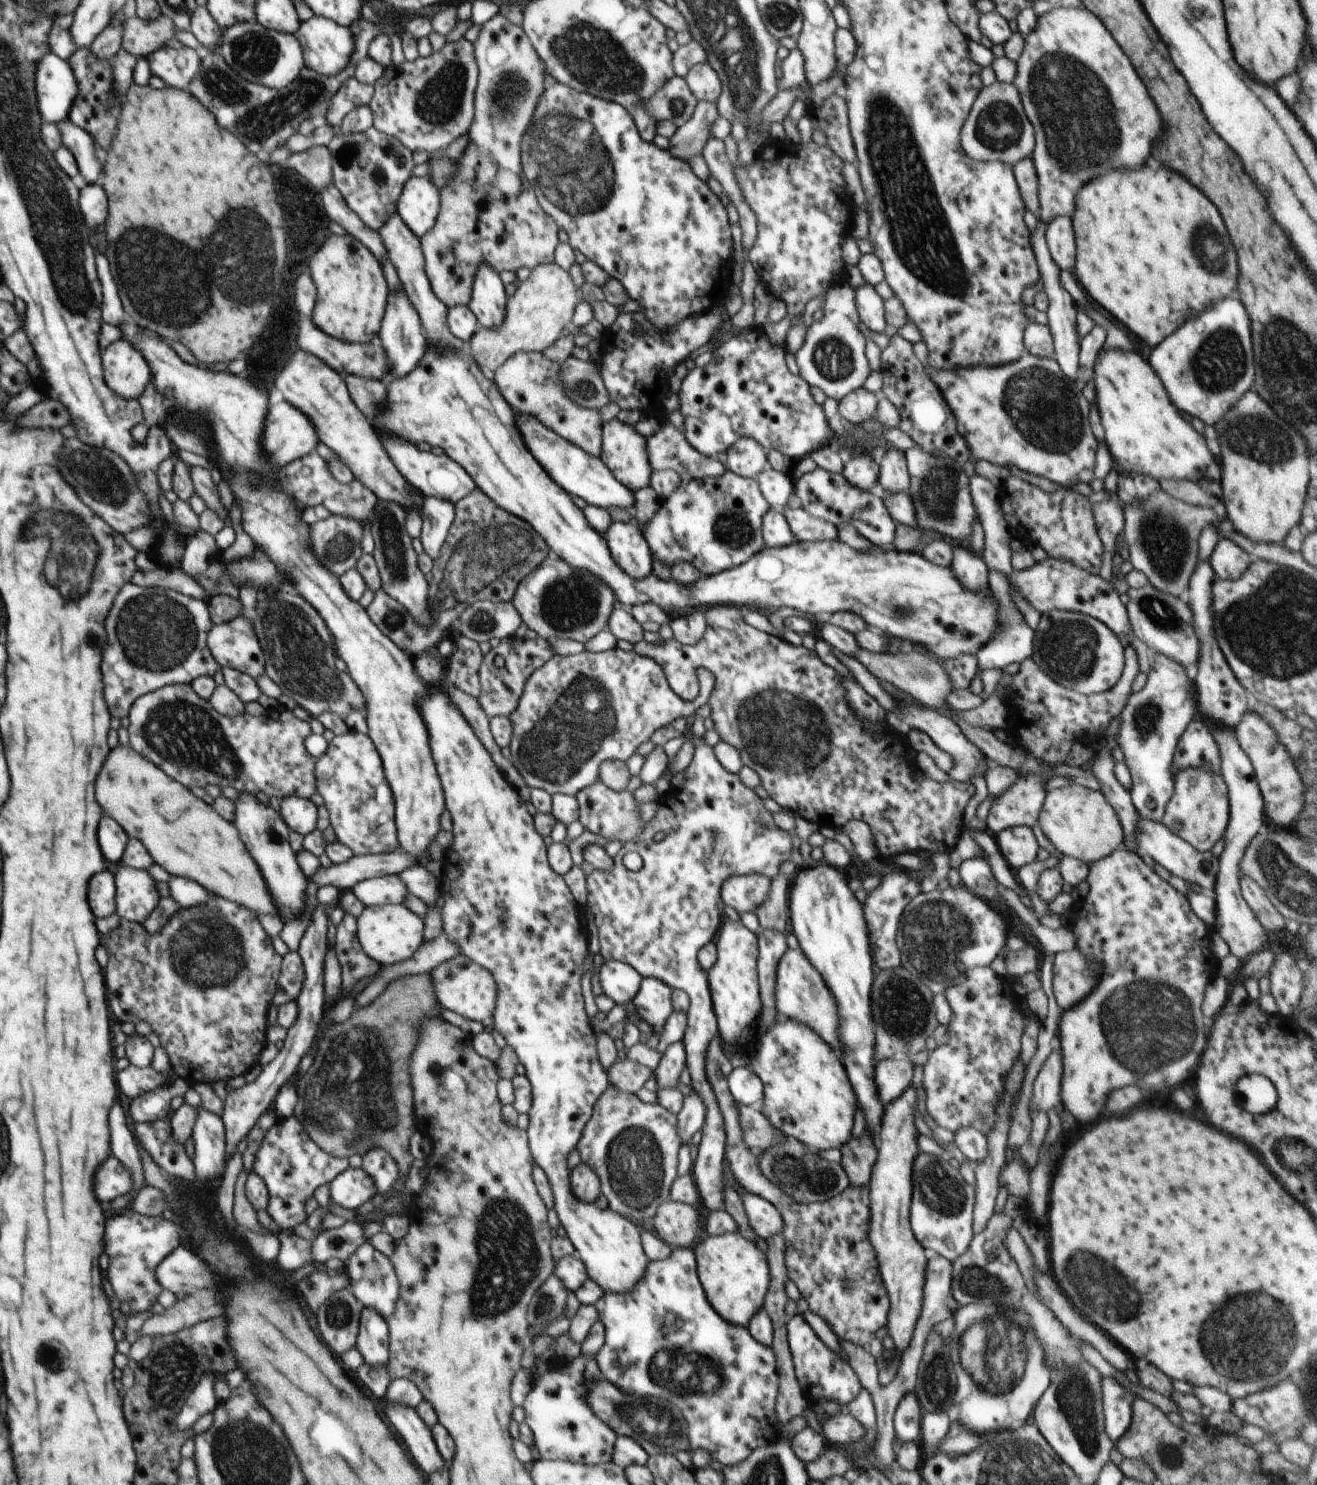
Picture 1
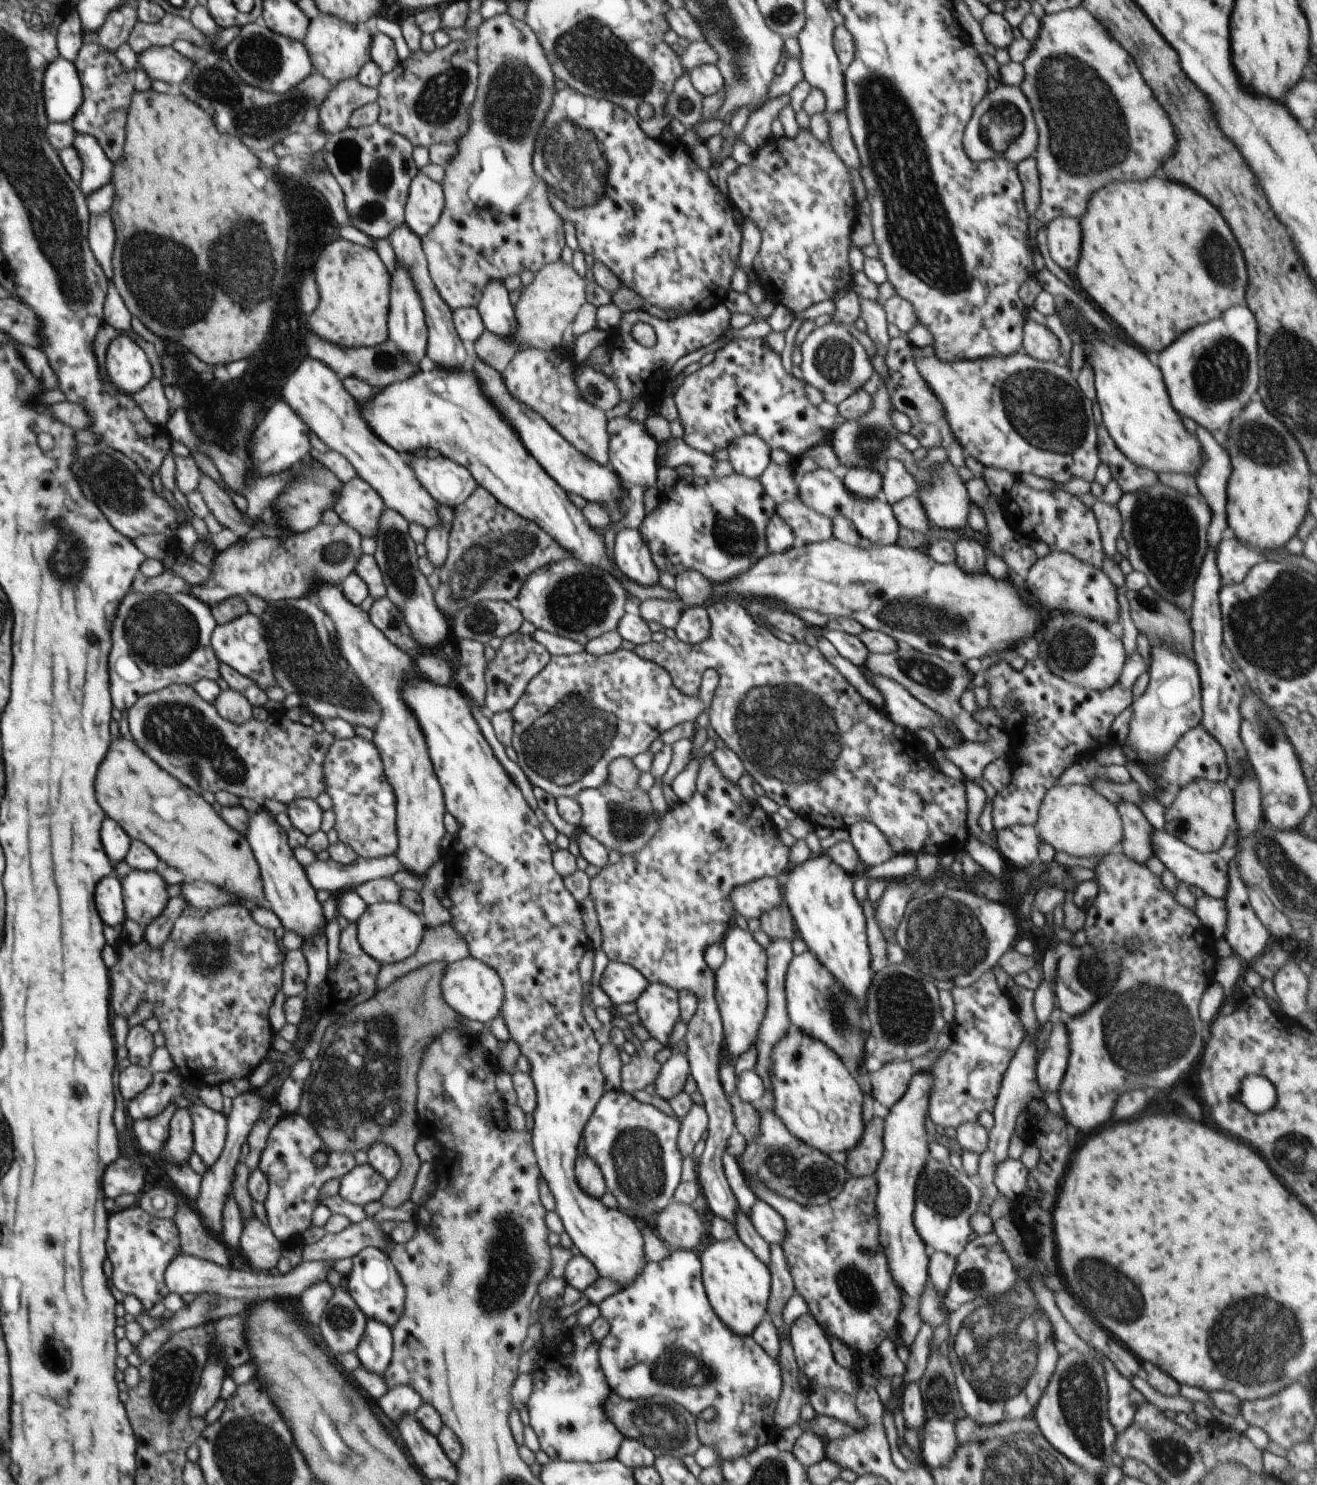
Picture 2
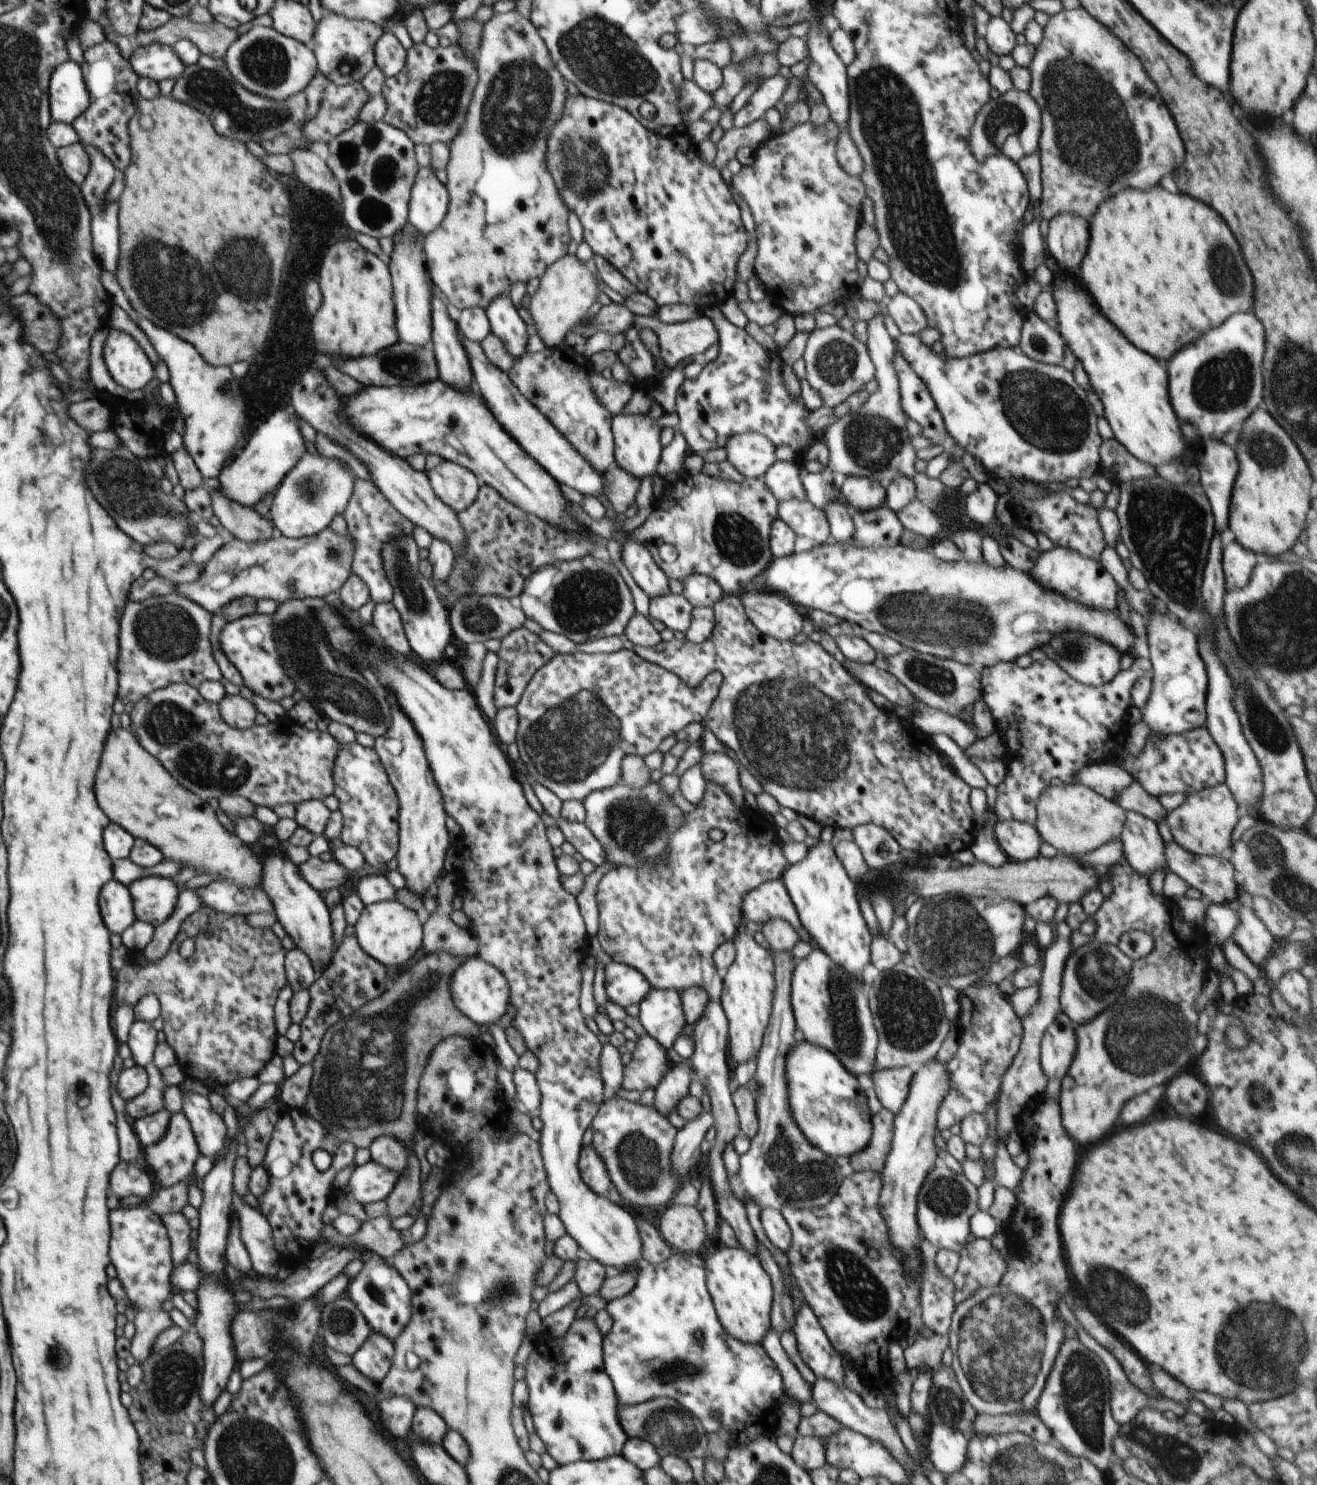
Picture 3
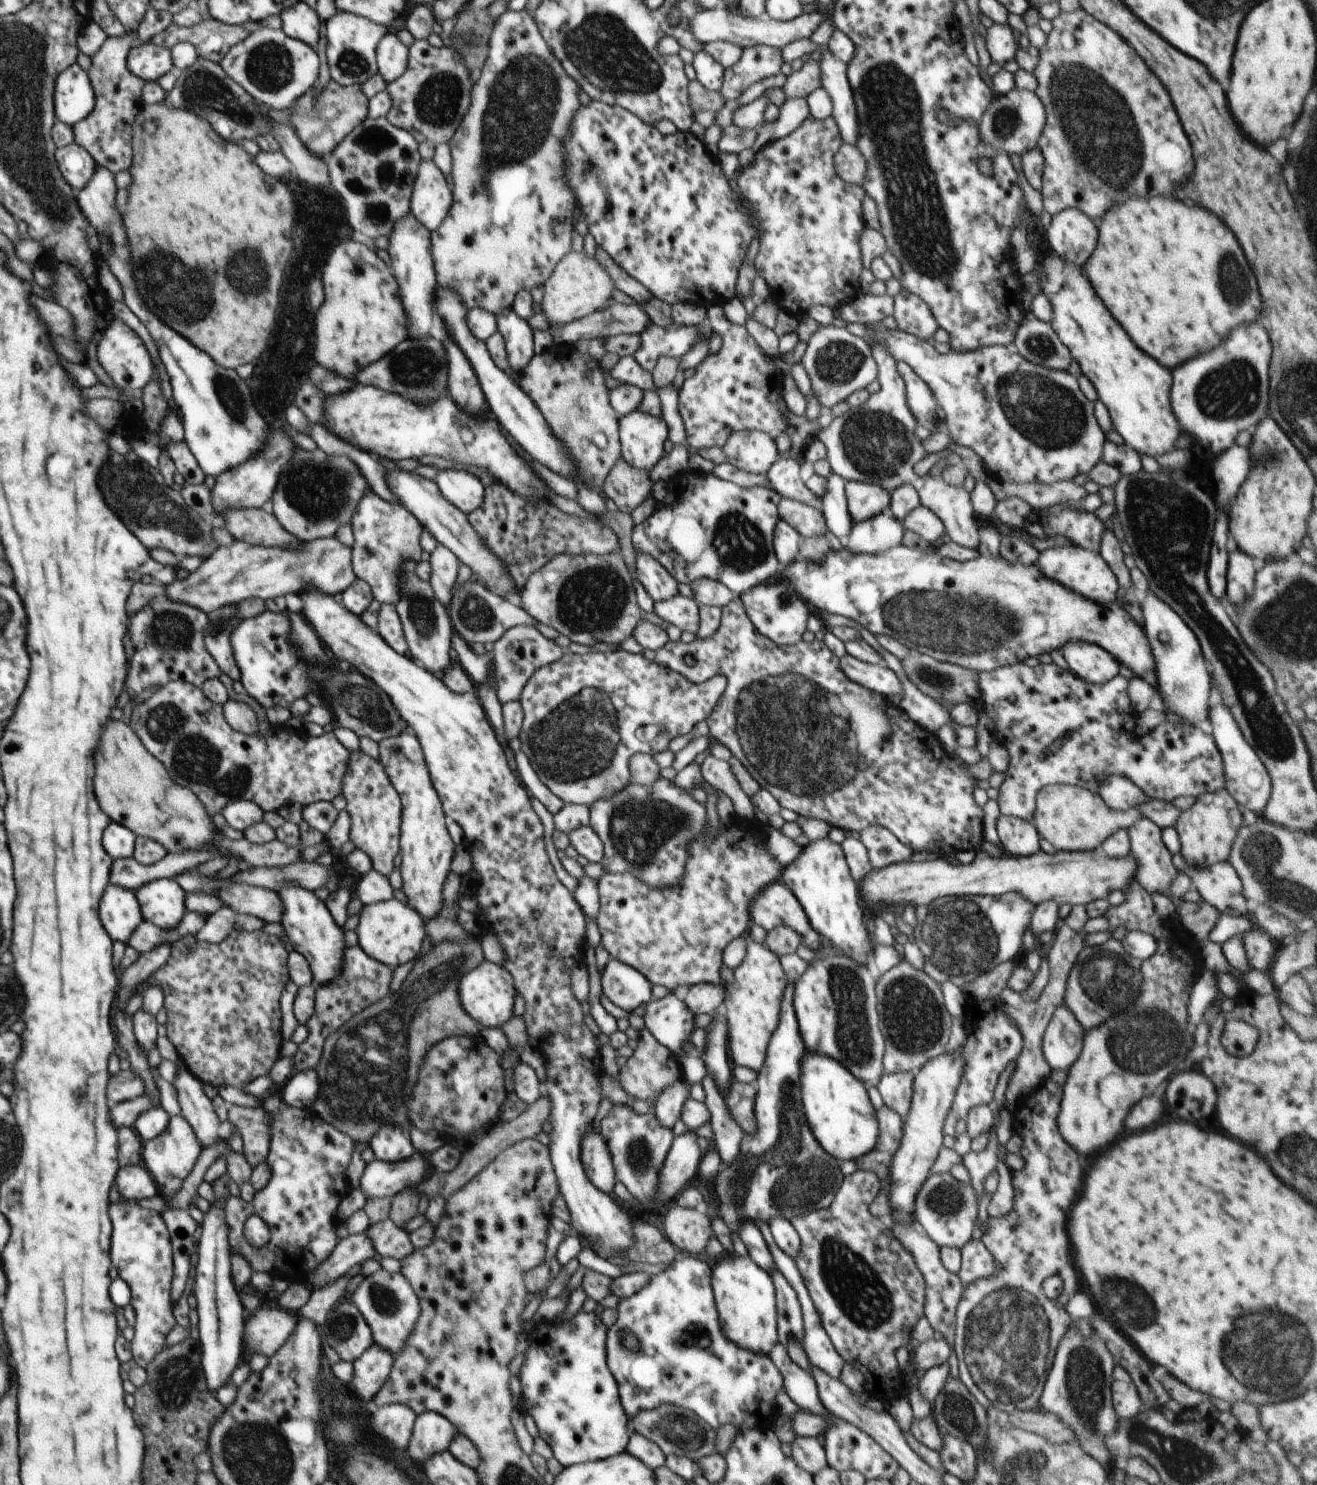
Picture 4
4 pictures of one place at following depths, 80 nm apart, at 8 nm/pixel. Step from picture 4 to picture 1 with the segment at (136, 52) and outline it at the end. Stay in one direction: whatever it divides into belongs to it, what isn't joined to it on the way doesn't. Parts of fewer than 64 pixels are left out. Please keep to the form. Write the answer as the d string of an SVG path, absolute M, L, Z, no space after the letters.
M160 48L146 57L150 72L160 78L167 87L188 91L188 84L200 72L201 60L196 50L182 48Z

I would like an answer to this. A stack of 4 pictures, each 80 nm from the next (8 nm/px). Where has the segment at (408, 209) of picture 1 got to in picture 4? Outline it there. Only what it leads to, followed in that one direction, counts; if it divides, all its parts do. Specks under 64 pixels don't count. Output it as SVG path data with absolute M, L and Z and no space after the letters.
M423 160L410 200L412 216L428 231L436 231L452 207L452 192L445 175L430 160Z

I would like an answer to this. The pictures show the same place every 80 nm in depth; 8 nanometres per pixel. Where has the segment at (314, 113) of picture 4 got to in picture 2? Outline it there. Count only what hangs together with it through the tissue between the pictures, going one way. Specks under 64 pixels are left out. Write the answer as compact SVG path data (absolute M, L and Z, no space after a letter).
M348 78L334 85L320 105L319 129L329 136L348 127L348 120L358 108L378 99L377 88L366 87L357 78Z

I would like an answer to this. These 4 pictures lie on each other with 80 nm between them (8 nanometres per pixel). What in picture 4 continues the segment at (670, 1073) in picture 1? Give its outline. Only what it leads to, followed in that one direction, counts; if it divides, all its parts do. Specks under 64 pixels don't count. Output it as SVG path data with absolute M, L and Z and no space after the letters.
M682 1078L676 1080L672 1086L666 1086L658 1094L653 1110L656 1118L660 1120L660 1124L672 1129L674 1124L681 1119L683 1104L690 1097L690 1086L691 1084Z

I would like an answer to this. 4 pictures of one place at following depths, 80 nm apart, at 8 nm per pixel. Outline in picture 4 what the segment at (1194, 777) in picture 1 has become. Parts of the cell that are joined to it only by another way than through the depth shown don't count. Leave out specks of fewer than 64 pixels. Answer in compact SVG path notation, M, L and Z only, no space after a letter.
M1222 788L1196 798L1196 802L1190 808L1180 812L1174 830L1178 832L1181 854L1190 866L1212 866L1216 862L1228 861L1236 835L1244 824L1239 804Z

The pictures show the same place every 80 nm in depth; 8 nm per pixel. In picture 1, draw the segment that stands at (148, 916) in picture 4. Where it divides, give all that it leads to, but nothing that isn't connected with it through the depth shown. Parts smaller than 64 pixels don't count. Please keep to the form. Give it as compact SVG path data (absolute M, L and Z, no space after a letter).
M125 865L114 874L116 884L116 914L126 921L143 924L161 898L156 880L146 870Z

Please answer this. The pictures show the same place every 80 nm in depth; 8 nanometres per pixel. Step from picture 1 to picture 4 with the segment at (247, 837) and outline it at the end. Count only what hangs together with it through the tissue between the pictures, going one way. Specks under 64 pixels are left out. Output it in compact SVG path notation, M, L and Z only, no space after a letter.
M300 886L280 888L274 892L280 896L284 906L280 924L284 927L288 942L294 947L294 951L308 960L312 976L314 976L314 985L322 986L338 978L342 972L342 956L346 949L345 932L336 926L325 902L321 902L314 891L300 888Z

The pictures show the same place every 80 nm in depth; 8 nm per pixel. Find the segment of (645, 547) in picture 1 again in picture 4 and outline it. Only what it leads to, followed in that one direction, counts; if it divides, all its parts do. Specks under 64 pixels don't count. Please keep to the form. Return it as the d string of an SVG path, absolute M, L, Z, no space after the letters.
M636 554L636 579L656 603L678 595L678 582L650 554Z

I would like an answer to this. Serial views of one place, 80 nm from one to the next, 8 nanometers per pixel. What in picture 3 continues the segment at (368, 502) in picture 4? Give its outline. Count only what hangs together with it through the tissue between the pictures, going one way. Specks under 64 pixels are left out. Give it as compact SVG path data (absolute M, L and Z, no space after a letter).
M357 477L354 478L354 490L342 516L346 520L349 536L356 546L356 552L352 557L352 573L366 584L372 601L375 603L391 602L393 592L384 572L384 566L382 566L382 546L400 536L412 536L415 525L406 516L402 516L396 508L390 506L384 494L372 481Z

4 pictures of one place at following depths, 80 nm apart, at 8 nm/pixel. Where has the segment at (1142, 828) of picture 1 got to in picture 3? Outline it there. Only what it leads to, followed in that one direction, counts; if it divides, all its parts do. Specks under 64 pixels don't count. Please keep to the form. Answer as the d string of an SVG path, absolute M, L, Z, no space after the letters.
M1171 840L1170 844L1164 841L1164 860L1167 870L1178 875L1189 887L1198 889L1208 903L1234 905L1238 898L1238 884L1235 869L1232 864L1221 856L1198 856L1188 850L1184 850L1180 844Z

